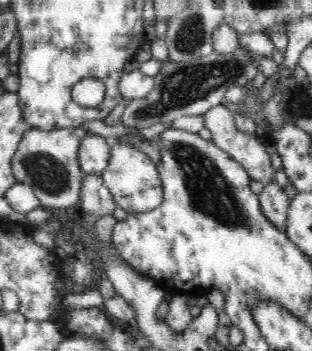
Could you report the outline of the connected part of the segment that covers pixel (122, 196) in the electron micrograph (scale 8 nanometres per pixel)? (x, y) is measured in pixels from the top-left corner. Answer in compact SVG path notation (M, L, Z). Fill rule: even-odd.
M117 142L110 149L108 166L101 176L115 200L116 207L121 207L129 215L151 211L163 203L163 188L157 165L149 159L145 152L141 152L139 148L131 144Z

